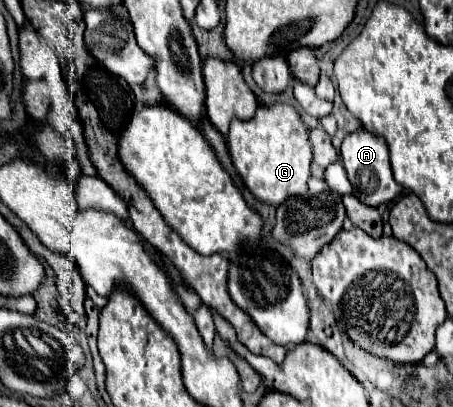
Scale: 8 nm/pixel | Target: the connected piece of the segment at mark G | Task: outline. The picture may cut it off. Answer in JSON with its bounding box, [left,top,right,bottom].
[226,101,312,207]

